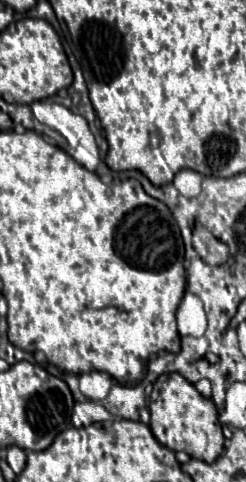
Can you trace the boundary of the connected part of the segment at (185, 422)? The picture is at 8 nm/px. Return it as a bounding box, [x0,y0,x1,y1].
[148,374,224,464]

